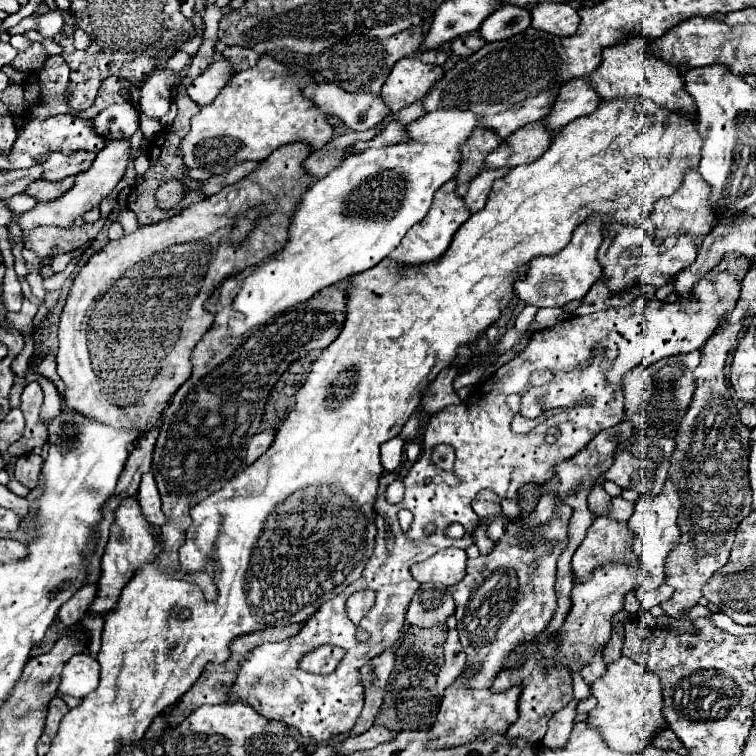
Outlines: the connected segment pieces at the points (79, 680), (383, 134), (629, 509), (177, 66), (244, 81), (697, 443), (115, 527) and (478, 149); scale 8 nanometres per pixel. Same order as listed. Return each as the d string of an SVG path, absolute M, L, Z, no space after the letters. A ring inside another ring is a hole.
M74 654L66 664L60 674L60 694L84 698L98 686L98 674L100 674L100 664L96 662L94 656L90 654Z
M392 120L388 126L384 126L372 140L366 140L366 142L356 142L350 152L352 154L358 154L358 152L364 152L368 148L382 148L382 146L392 146L392 144L400 144L400 142L408 142L410 140L410 134L406 130L404 124L400 124L398 120Z
M618 496L618 498L612 498L612 502L610 502L608 518L614 518L618 522L626 522L626 520L630 520L632 512L634 512L634 506Z
M180 52L178 56L176 56L176 60L168 60L166 62L166 68L170 68L170 70L178 70L178 72L182 72L186 66L188 66L188 62L190 62L190 54L186 54L186 52Z
M264 56L256 68L246 72L236 72L230 82L222 88L216 100L204 106L194 118L192 128L180 144L184 166L188 168L204 168L212 174L222 174L224 168L230 170L232 166L246 162L246 160L266 160L276 148L292 142L304 142L312 148L312 152L320 150L332 138L332 126L328 124L326 116L318 112L318 108L302 96L302 88L312 82L308 68L302 66L284 66L282 62L274 60L272 56Z
M724 318L718 330L700 348L700 364L694 370L696 388L692 404L674 438L676 448L672 452L668 480L676 484L682 500L682 514L678 516L682 540L680 550L674 550L666 564L666 584L674 588L674 594L670 600L662 602L664 614L672 618L680 618L684 608L694 606L700 600L706 580L726 564L738 524L752 512L752 492L748 482L752 428L740 422L736 392L732 392L724 372L728 352L734 348L742 326L744 320L740 324L730 324Z
M124 498L118 510L114 512L114 524L110 528L110 538L106 544L106 552L102 556L102 576L98 580L98 596L92 602L92 612L110 612L118 598L122 588L128 584L130 576L134 576L136 568L140 568L144 562L152 562L156 558L154 548L158 546L156 536L152 534L152 526L148 520L144 520L140 506L134 498Z
M484 128L474 130L470 140L460 148L462 160L460 160L460 168L456 174L456 196L466 194L470 180L482 170L484 156L490 150L494 150L498 144L500 144L500 140L492 132L488 132Z

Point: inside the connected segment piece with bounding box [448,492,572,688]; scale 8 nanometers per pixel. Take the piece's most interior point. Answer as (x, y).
(507, 596)

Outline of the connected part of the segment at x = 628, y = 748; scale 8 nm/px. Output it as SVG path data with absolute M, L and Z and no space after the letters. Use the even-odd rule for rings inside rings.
M620 656L616 662L608 664L602 678L592 682L592 696L598 700L598 706L588 712L588 726L598 728L600 734L614 750L620 752L644 752L652 742L656 730L664 728L662 718L662 688L660 678L648 672L638 662Z

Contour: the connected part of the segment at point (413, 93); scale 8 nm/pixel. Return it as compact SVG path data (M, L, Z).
M404 58L392 68L382 86L384 104L396 114L398 110L420 100L428 88L444 76L444 70L434 64L424 64L418 58Z

